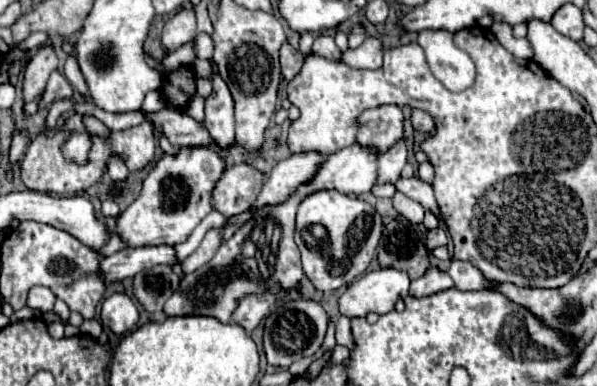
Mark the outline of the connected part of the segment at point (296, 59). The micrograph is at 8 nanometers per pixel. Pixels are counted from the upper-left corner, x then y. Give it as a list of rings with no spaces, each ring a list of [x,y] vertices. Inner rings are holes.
[[[285,41],[281,45],[281,57],[279,57],[279,61],[281,61],[281,73],[289,81],[289,79],[293,79],[301,71],[301,65],[305,61],[305,55],[299,53],[297,49],[293,49],[291,43]]]

